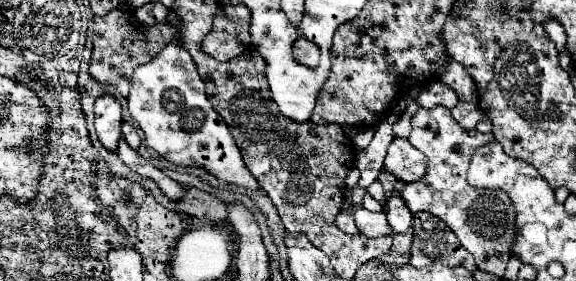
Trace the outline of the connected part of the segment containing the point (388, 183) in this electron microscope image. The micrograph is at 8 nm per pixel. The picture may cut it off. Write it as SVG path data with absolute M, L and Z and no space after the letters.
M382 170L378 176L378 180L382 183L383 188L385 188L385 205L383 207L383 211L387 213L387 203L389 200L389 194L394 191L394 185L396 182L396 179L394 176L389 174L388 172L383 172L385 170Z

